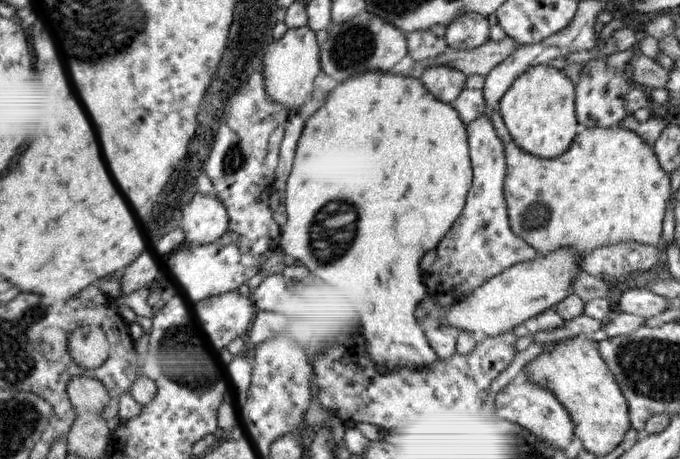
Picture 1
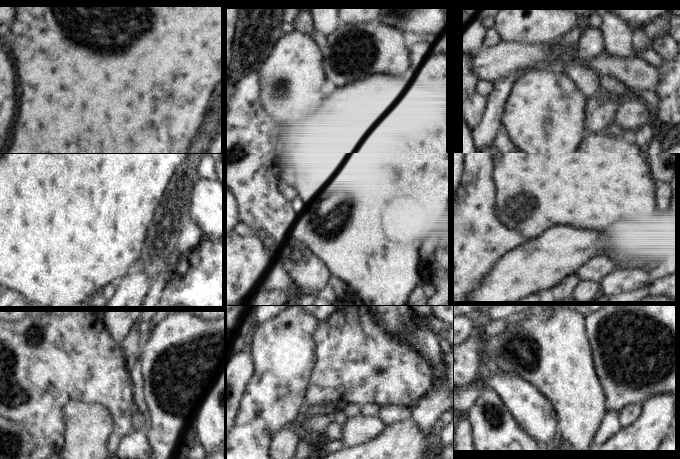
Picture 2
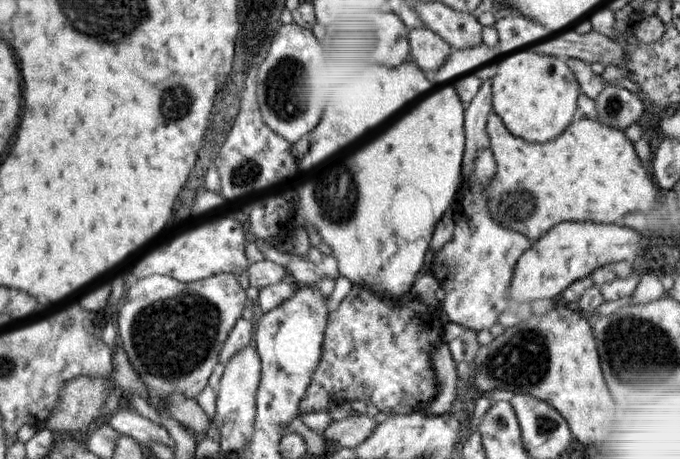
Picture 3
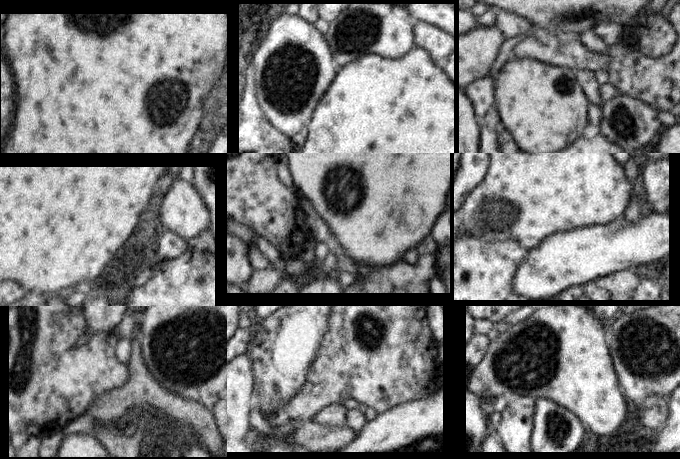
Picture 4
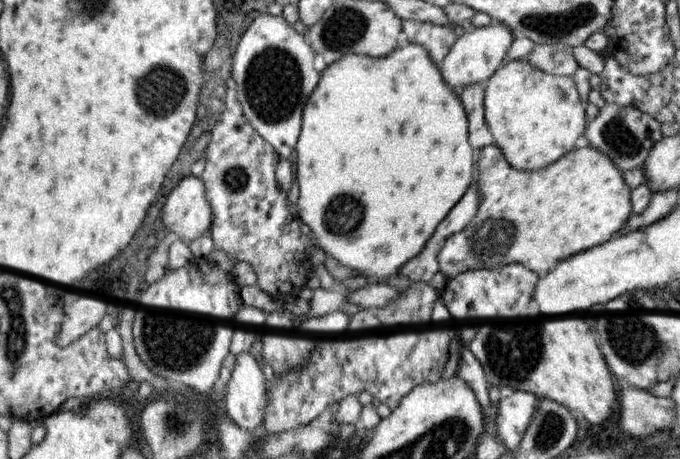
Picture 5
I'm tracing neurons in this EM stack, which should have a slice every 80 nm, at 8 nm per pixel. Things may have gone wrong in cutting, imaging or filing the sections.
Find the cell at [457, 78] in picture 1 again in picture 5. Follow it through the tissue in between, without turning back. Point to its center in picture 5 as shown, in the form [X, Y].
[476, 54]

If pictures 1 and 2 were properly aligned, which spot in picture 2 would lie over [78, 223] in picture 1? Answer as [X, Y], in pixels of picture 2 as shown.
[66, 234]

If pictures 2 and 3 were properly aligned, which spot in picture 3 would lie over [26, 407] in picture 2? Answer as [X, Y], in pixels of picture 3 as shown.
[9, 379]

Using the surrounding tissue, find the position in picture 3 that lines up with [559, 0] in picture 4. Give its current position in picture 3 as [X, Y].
[561, 14]

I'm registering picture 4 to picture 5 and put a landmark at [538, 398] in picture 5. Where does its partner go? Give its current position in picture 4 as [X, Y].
[544, 403]

